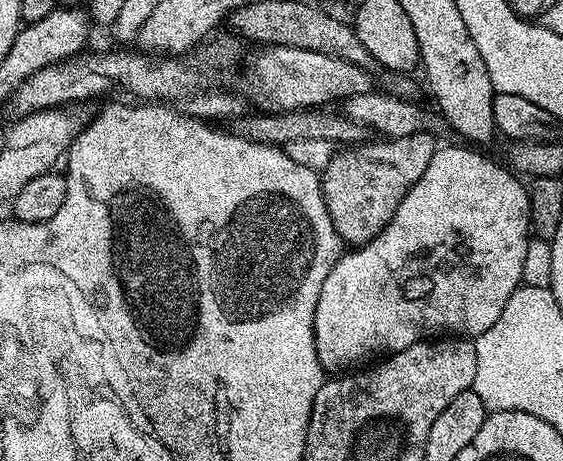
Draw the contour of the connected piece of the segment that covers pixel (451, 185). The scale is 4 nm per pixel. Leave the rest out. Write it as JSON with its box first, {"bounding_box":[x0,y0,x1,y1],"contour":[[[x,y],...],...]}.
{"bounding_box":[315,146,533,374],"contour":[[[439,146],[439,147],[436,147],[436,149],[435,149],[435,153],[434,153],[434,154],[433,154],[433,158],[429,158],[429,167],[428,167],[428,168],[427,168],[427,169],[425,169],[425,174],[421,174],[421,178],[420,178],[420,179],[419,179],[419,180],[418,180],[418,181],[417,181],[417,182],[416,182],[416,183],[415,183],[415,185],[414,185],[414,186],[413,186],[413,190],[409,190],[409,194],[405,194],[405,198],[404,198],[404,199],[403,199],[403,201],[402,201],[402,202],[401,202],[401,206],[397,206],[397,214],[393,214],[393,218],[392,218],[392,219],[391,219],[391,221],[390,221],[390,222],[389,222],[389,226],[385,226],[385,230],[384,230],[384,231],[383,231],[383,232],[382,232],[382,233],[381,233],[381,234],[377,234],[377,238],[373,238],[373,239],[372,239],[372,240],[370,240],[370,241],[369,241],[369,243],[368,243],[368,244],[365,244],[365,245],[362,245],[362,246],[355,246],[355,247],[352,247],[352,248],[351,248],[351,249],[350,249],[350,250],[347,250],[347,251],[344,251],[344,252],[343,252],[343,253],[342,253],[342,255],[340,255],[340,258],[339,258],[339,260],[338,260],[338,262],[336,262],[336,263],[335,263],[335,265],[333,265],[333,267],[331,267],[331,269],[330,269],[330,270],[329,270],[329,274],[328,274],[328,275],[327,275],[327,277],[326,277],[326,278],[325,278],[325,282],[324,282],[324,284],[323,284],[323,285],[322,285],[322,286],[321,286],[321,298],[317,298],[317,310],[316,310],[316,311],[315,311],[315,345],[316,345],[316,346],[317,346],[317,358],[318,358],[318,359],[319,359],[319,361],[320,361],[320,362],[321,362],[321,366],[322,366],[322,367],[323,367],[323,370],[324,370],[324,373],[327,373],[327,374],[346,374],[346,373],[348,373],[348,372],[350,372],[350,371],[352,371],[352,369],[354,369],[354,368],[355,368],[355,367],[356,367],[356,366],[363,366],[363,365],[366,365],[366,364],[367,364],[367,363],[368,363],[368,362],[371,362],[371,361],[374,361],[374,360],[375,360],[375,359],[376,359],[376,358],[383,358],[383,357],[386,357],[386,356],[387,356],[387,355],[388,355],[388,354],[390,354],[390,353],[392,353],[392,352],[400,352],[400,351],[401,351],[401,350],[405,350],[405,349],[406,349],[406,348],[408,348],[408,347],[409,347],[409,346],[413,346],[413,345],[414,345],[414,344],[418,344],[418,343],[419,343],[419,341],[420,341],[420,340],[425,340],[425,339],[428,339],[428,338],[431,338],[431,337],[434,337],[434,336],[435,336],[435,335],[436,335],[436,334],[450,334],[450,335],[451,335],[451,336],[452,336],[452,337],[455,337],[455,338],[474,338],[474,337],[476,337],[476,336],[479,336],[479,335],[480,335],[480,334],[482,334],[482,333],[483,333],[483,332],[484,332],[484,331],[485,331],[485,330],[489,330],[489,326],[493,326],[493,322],[497,322],[497,318],[501,318],[501,310],[505,310],[505,302],[509,302],[509,298],[510,298],[510,297],[511,297],[511,295],[513,295],[513,294],[514,294],[514,292],[515,292],[515,291],[516,291],[516,290],[517,290],[517,289],[519,289],[519,288],[520,288],[520,287],[521,287],[521,285],[522,285],[522,284],[523,284],[523,278],[522,278],[522,270],[523,270],[523,269],[524,269],[524,261],[525,261],[525,252],[526,252],[526,246],[527,246],[527,244],[528,244],[528,241],[529,241],[529,240],[531,240],[531,239],[532,239],[532,236],[533,236],[533,229],[532,229],[532,227],[531,227],[531,211],[530,211],[530,210],[529,210],[529,194],[528,194],[528,193],[527,193],[527,189],[528,189],[528,185],[527,185],[527,184],[526,184],[526,183],[524,183],[524,184],[522,184],[522,182],[521,182],[521,181],[523,181],[523,180],[522,180],[522,179],[520,179],[520,177],[519,177],[519,176],[518,176],[518,175],[516,175],[516,173],[515,173],[515,172],[514,172],[514,171],[512,171],[512,169],[511,169],[511,168],[510,168],[510,167],[507,167],[507,166],[504,166],[504,168],[502,168],[502,166],[501,166],[501,165],[499,165],[499,164],[497,164],[497,163],[496,163],[496,162],[495,162],[495,161],[493,161],[493,160],[490,160],[490,158],[489,158],[489,157],[487,157],[487,156],[482,156],[482,154],[481,154],[481,153],[479,153],[479,152],[474,152],[474,150],[473,150],[473,149],[475,149],[475,148],[474,148],[474,147],[471,147],[471,146],[465,146],[465,147],[469,147],[469,148],[443,148],[443,146]]]}

